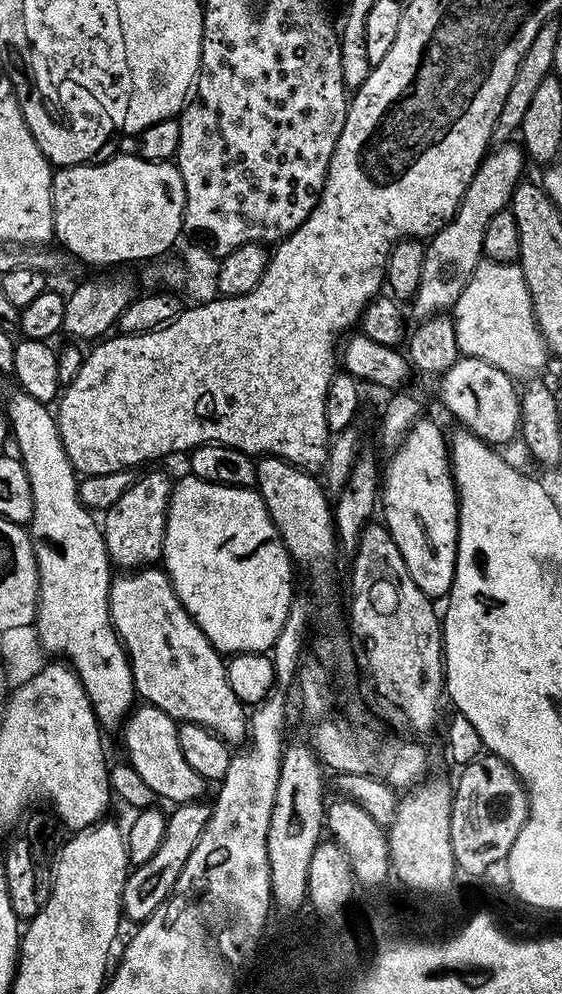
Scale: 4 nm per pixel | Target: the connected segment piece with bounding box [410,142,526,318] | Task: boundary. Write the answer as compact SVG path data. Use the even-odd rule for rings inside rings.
M509 142L493 147L485 155L480 168L474 174L466 194L460 199L458 210L438 232L433 232L426 244L426 262L422 262L422 282L410 301L416 318L435 316L455 309L466 282L474 274L484 255L482 238L486 226L494 214L505 211L511 205L516 185L521 183L526 165L526 153L519 143Z

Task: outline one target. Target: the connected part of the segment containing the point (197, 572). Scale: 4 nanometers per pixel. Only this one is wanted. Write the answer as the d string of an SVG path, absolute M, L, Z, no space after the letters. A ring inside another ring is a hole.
M185 474L180 481L177 479L172 485L172 497L168 503L168 521L166 522L166 534L164 535L162 568L172 580L172 588L176 592L176 597L180 599L182 606L191 614L196 625L202 630L202 634L206 634L206 638L213 644L217 652L221 654L267 653L271 649L286 622L288 611L294 599L294 591L292 592L294 561L288 555L288 547L284 545L284 539L280 537L280 532L276 529L276 524L272 521L272 515L269 514L259 491L253 490L251 487L230 488L227 484L211 484L191 474Z

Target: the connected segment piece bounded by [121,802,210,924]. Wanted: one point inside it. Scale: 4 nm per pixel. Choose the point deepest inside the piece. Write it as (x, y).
(148, 885)

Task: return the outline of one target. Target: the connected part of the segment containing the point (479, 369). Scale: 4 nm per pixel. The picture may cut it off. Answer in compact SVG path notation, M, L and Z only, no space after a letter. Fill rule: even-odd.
M465 356L454 362L443 376L439 377L440 396L444 404L457 416L464 420L463 427L479 440L493 446L508 444L516 440L521 431L520 399L518 388L513 377L507 376L498 366L490 366L490 362L482 362L473 356Z

